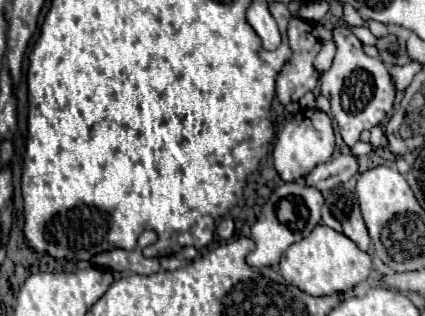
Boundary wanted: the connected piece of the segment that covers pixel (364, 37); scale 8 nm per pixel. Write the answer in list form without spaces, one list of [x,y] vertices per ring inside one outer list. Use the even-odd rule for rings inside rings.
[[[351,27],[349,29],[361,43],[367,43],[367,45],[373,45],[373,43],[377,43],[377,37],[367,29],[367,27]]]

